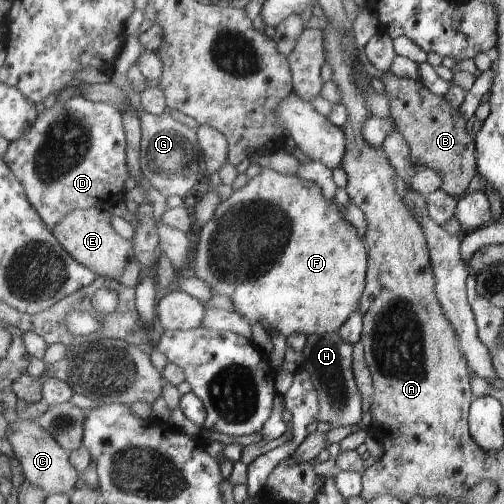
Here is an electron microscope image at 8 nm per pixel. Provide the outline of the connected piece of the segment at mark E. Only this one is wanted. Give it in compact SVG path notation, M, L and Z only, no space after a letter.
M109 208L76 209L68 213L56 226L51 228L58 244L82 266L108 280L119 282L127 287L138 286L143 268L135 258L133 242L121 237L110 223Z

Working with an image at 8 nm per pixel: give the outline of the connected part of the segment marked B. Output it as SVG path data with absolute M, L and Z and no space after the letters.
M390 71L379 78L385 86L389 100L389 111L395 128L408 143L410 158L415 166L422 165L441 174L441 189L456 200L462 196L474 175L476 147L474 139L466 133L467 120L448 104L445 96L432 94L419 80L402 78Z

